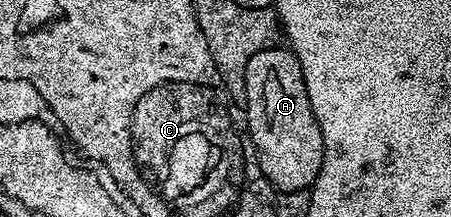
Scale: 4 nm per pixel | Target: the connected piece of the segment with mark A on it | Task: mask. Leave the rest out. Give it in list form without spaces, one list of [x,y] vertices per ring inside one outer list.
[[[285,46],[269,47],[252,61],[248,61],[246,70],[246,128],[254,142],[254,149],[258,153],[260,169],[270,180],[270,183],[279,193],[292,191],[306,191],[313,184],[315,177],[322,168],[324,157],[324,141],[320,133],[320,125],[312,113],[312,105],[308,101],[308,89],[304,85],[304,73],[300,69],[300,61],[293,51]]]

